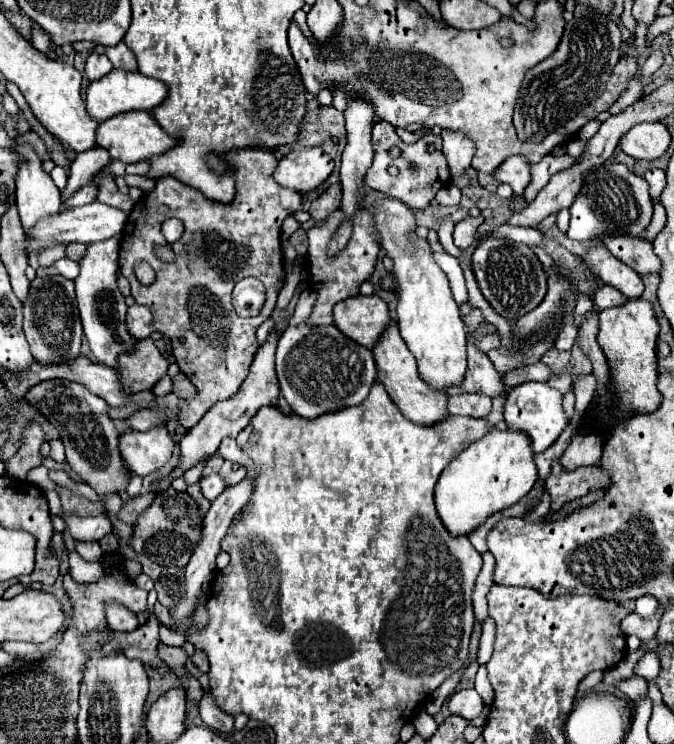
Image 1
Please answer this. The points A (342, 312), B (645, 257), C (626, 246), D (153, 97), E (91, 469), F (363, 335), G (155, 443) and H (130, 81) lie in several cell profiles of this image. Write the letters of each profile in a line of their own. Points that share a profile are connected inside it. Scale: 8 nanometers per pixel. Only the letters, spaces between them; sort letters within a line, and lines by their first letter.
A F
B C
D H
E
G

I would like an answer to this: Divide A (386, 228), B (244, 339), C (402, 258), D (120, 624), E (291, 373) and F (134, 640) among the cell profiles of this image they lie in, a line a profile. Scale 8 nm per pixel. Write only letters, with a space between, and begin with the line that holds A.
A C
B
D
E
F

